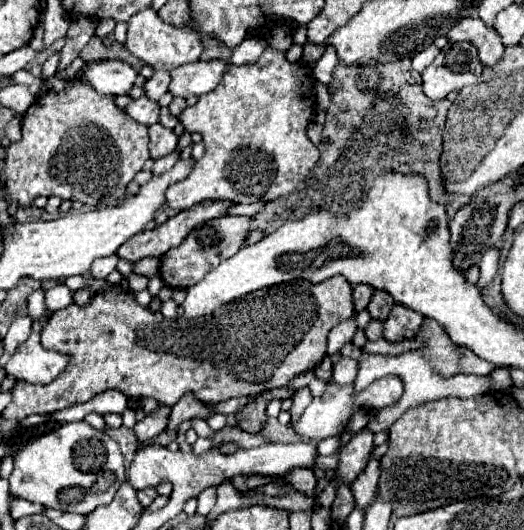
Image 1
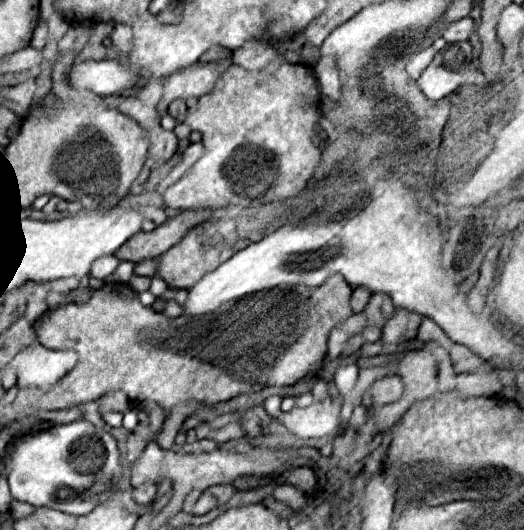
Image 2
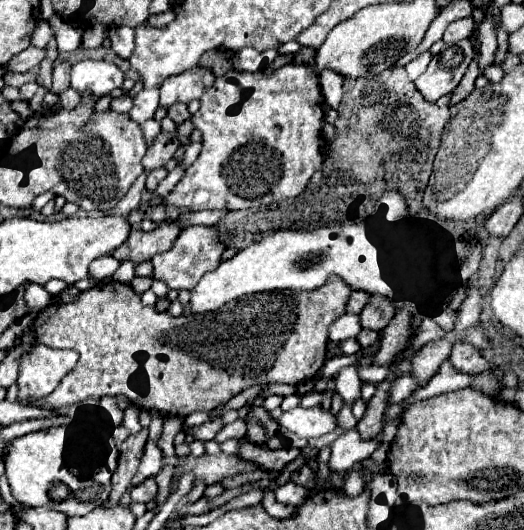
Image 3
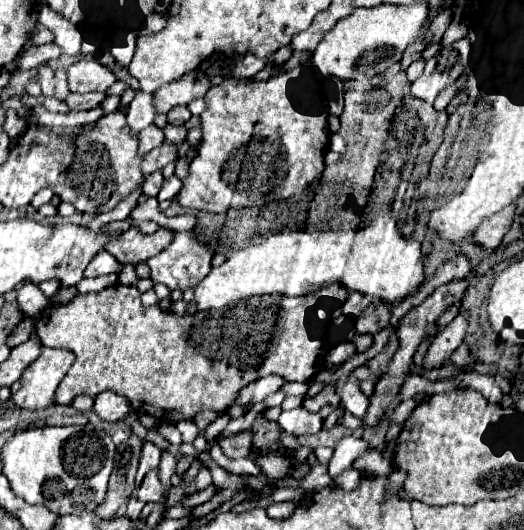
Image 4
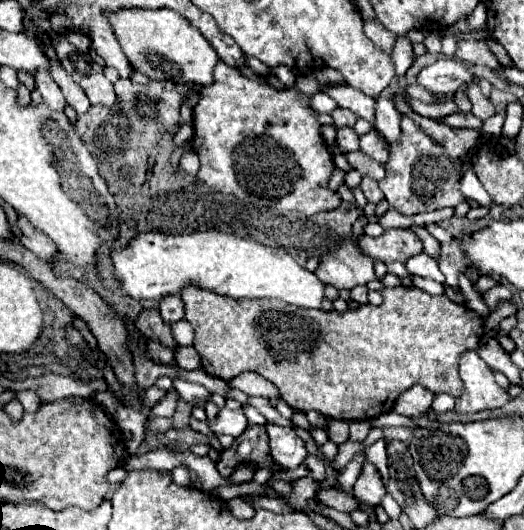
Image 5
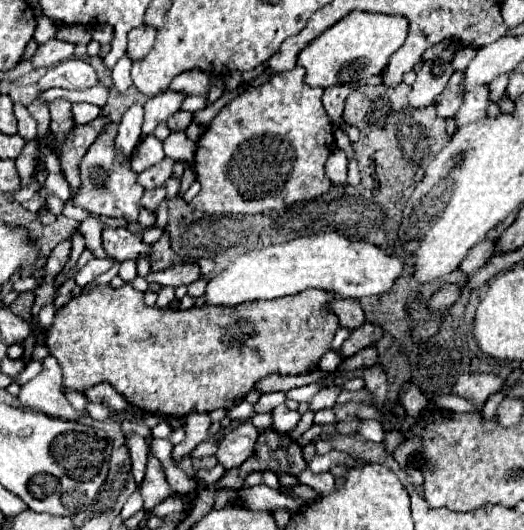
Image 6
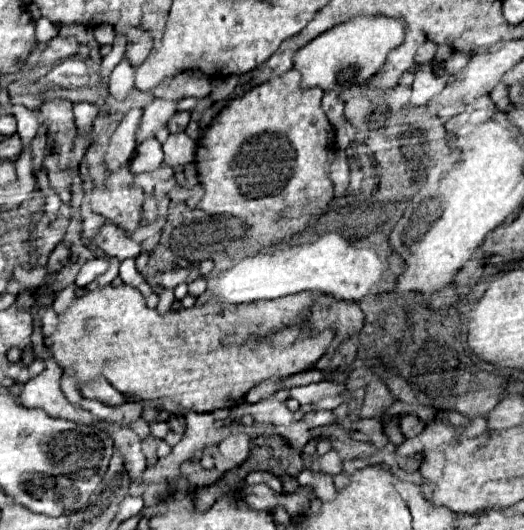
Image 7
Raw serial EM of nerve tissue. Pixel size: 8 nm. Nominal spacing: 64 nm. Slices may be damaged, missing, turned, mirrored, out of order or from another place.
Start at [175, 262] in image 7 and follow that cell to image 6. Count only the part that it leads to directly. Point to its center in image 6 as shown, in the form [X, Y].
[161, 255]

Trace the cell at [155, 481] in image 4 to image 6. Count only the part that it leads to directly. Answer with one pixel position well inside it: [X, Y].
[155, 489]

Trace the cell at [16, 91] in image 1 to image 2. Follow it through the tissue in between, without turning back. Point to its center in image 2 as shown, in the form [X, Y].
[22, 94]

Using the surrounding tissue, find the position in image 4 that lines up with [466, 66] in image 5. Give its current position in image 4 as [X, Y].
[57, 66]

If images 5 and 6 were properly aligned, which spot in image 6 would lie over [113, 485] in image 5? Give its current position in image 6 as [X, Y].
[410, 485]

